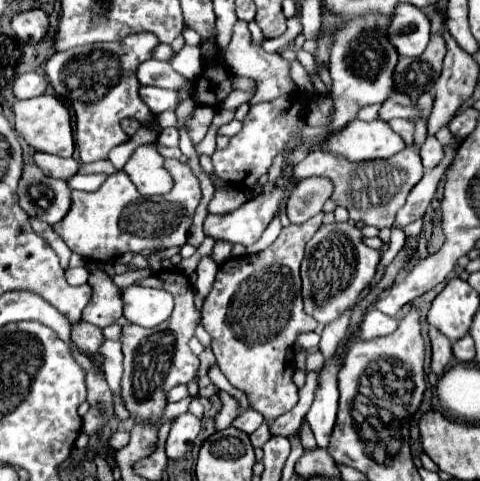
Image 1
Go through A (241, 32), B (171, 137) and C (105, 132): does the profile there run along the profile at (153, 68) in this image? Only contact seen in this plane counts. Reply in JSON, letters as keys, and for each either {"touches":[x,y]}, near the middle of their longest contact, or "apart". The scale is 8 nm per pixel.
{"A":"apart","B":"apart","C":{"touches":[136,69]}}

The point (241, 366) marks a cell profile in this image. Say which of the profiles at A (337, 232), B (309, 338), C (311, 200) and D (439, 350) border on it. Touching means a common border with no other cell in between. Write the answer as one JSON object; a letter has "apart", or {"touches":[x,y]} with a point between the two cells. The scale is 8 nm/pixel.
{"A":{"touches":[300,279]},"B":{"touches":[296,337]},"C":{"touches":[307,220]},"D":"apart"}

